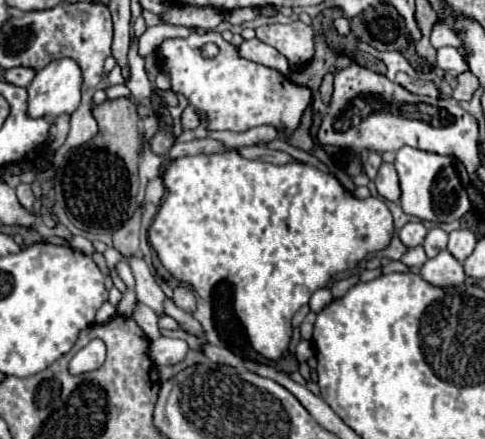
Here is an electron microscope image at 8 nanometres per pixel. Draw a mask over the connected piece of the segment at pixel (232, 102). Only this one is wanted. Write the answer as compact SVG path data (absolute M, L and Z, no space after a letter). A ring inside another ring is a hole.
M192 32L186 40L170 38L158 46L158 66L170 76L172 92L178 92L188 100L188 106L182 112L182 128L198 128L202 112L208 118L208 130L246 132L248 128L268 124L278 128L278 132L292 136L300 126L302 114L312 104L312 90L290 82L276 68L244 60L236 48L238 46L226 42L220 32ZM206 42L214 42L220 48L218 56L212 60L200 56L200 46Z

